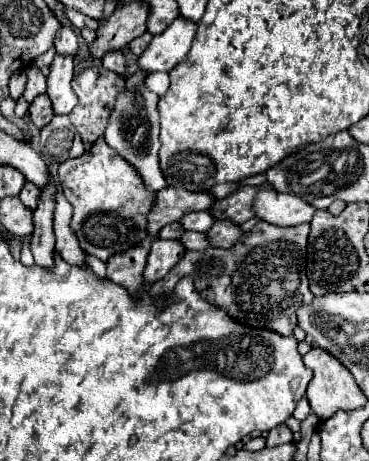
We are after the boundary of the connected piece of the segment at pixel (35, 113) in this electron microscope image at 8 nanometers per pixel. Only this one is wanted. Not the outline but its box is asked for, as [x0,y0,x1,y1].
[29,94,53,128]

